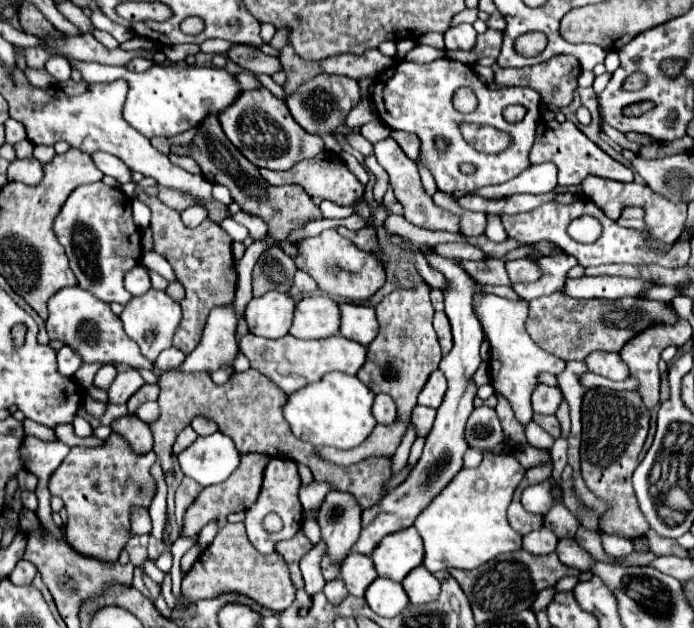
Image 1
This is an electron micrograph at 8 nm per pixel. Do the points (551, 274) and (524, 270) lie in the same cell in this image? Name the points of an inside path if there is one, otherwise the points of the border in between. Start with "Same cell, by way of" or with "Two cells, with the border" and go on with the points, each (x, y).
Two cells, with the border (511, 284), (531, 283), (537, 281), (540, 278), (541, 273), (538, 269), (538, 266), (533, 261), (530, 261), (528, 258)

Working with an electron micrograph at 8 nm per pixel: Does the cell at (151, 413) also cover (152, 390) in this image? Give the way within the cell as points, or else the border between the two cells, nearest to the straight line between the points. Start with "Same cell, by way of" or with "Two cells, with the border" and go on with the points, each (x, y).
Two cells, with the border (135, 416), (136, 410), (138, 410), (138, 407), (140, 407), (140, 405), (143, 405), (147, 402), (157, 402)

